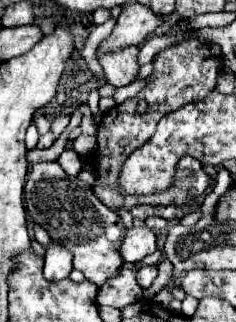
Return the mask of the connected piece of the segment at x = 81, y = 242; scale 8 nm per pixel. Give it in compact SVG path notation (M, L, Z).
M40 161L30 167L24 201L32 221L44 227L54 243L64 245L74 255L74 269L82 271L88 281L100 287L122 267L124 261L118 255L118 243L122 241L124 225L120 217L100 203L90 187L86 189L84 181L66 175L56 161Z

